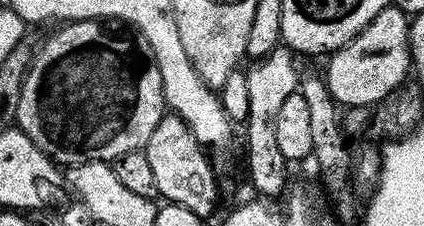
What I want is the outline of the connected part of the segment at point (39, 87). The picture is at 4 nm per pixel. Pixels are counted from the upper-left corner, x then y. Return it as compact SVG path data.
M72 21L55 28L58 30L42 46L40 44L37 46L34 62L31 63L22 84L18 120L16 122L17 128L21 129L24 135L28 135L28 139L32 139L32 143L36 143L36 147L40 147L40 151L44 151L55 163L62 167L83 165L89 161L113 163L120 155L128 155L128 151L145 149L148 139L152 139L152 131L156 131L156 123L160 123L160 119L165 117L168 112L164 83L160 79L158 68L153 63L142 65L141 55L134 50L134 45L128 38L121 37L118 33L102 33L102 28L104 28L104 25L100 21Z

